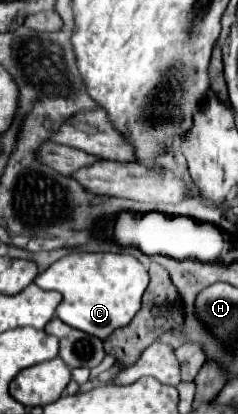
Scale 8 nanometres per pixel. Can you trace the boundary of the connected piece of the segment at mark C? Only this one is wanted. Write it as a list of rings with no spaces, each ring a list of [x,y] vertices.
[[[71,253],[35,277],[35,285],[39,285],[41,289],[59,291],[63,295],[63,301],[55,309],[57,317],[63,323],[77,327],[79,331],[85,331],[89,335],[97,335],[101,341],[105,341],[115,329],[125,327],[133,319],[133,315],[141,307],[141,297],[147,289],[147,283],[147,269],[133,255],[125,253]]]

